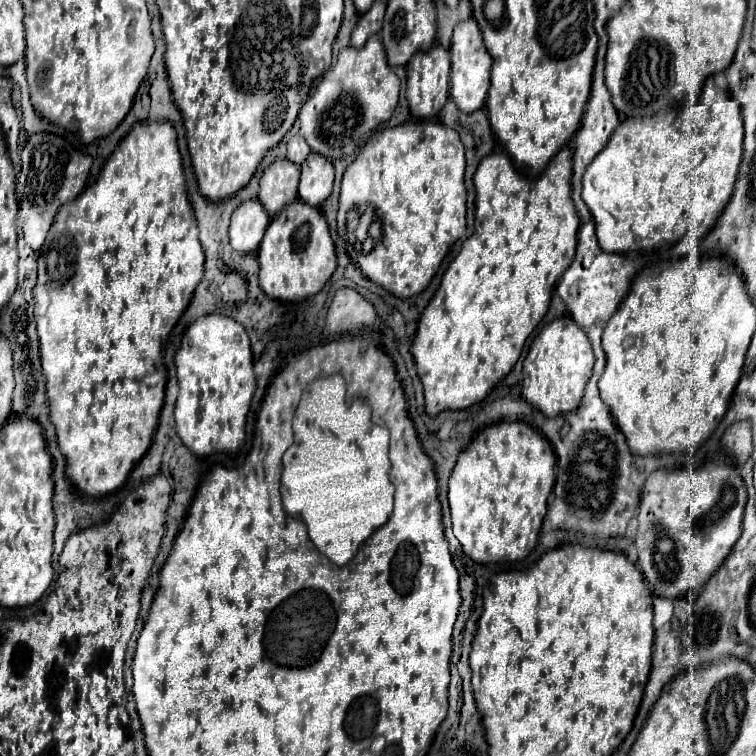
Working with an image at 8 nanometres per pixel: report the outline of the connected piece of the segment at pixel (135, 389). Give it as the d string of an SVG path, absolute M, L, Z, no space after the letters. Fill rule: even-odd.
M139 122L131 128L129 136L125 136L119 142L119 148L113 150L109 160L105 162L97 182L93 182L89 188L85 188L71 204L65 204L59 208L55 216L55 224L51 226L51 232L47 234L47 240L41 248L39 256L39 278L33 288L33 300L35 300L35 320L37 320L37 334L39 334L39 354L41 354L41 366L43 376L47 382L47 398L49 398L49 418L53 426L57 428L57 440L63 456L67 458L67 478L89 498L105 496L109 492L115 492L131 472L131 468L141 460L141 456L147 452L157 422L159 412L163 406L163 392L167 382L167 372L163 364L163 352L161 352L161 340L169 336L173 326L177 324L179 316L187 308L195 288L203 280L203 250L199 242L199 228L195 224L195 214L187 198L185 188L185 174L181 166L181 154L177 148L177 134L169 122Z

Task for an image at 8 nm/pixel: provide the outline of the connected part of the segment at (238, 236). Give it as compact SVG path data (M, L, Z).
M245 200L231 214L229 240L237 252L255 252L269 224L269 216L259 200Z

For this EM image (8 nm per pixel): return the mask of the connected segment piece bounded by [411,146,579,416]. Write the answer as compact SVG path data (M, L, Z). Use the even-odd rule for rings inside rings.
M569 146L561 148L557 156L551 158L551 164L547 164L547 168L537 176L537 178L525 178L519 172L515 172L511 158L503 152L503 150L495 150L491 152L491 156L485 156L479 166L477 172L473 176L475 182L475 232L471 238L467 238L463 242L461 252L455 256L455 260L449 264L449 268L445 270L445 276L437 288L437 292L433 294L431 302L427 304L427 308L423 310L421 318L419 318L419 328L417 328L417 336L415 342L411 346L411 354L415 358L415 366L417 366L417 376L425 388L425 410L431 416L437 416L443 410L461 410L461 408L469 408L471 404L483 400L489 390L503 378L509 374L509 370L513 368L513 364L517 362L525 340L529 338L529 334L535 330L535 326L541 322L541 318L545 316L547 308L549 308L549 300L551 300L551 292L555 288L555 284L559 282L559 278L563 276L563 272L569 268L573 256L575 256L575 244L577 244L577 230L579 230L579 216L577 210L573 206L571 200L571 150Z

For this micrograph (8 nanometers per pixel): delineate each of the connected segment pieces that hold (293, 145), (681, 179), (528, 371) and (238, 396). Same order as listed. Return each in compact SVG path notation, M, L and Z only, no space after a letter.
M295 134L295 136L287 142L287 158L289 158L291 162L295 162L295 164L301 164L301 162L307 158L309 152L311 152L311 148L307 146L307 142L303 140L301 134Z
M711 76L705 80L701 96L695 104L685 106L685 108L667 108L667 112L659 112L659 116L649 116L649 118L641 118L641 120L633 120L633 118L623 120L619 124L619 128L615 128L615 136L611 136L611 140L607 142L607 148L603 148L595 156L595 160L587 166L587 170L583 174L583 194L581 196L583 196L583 202L587 204L589 212L593 214L595 224L597 224L599 246L607 252L627 252L627 250L637 250L637 248L653 250L653 248L661 248L663 244L677 242L689 230L699 230L699 234L705 236L707 230L711 230L711 226L715 224L715 220L719 218L719 214L723 212L725 204L729 202L729 198L733 194L741 154L743 154L743 120L741 120L739 104L727 90L717 88L715 80Z
M561 316L549 322L531 342L531 348L523 362L523 390L521 396L545 412L545 416L557 416L561 412L575 410L583 398L587 380L593 372L593 352L583 328L571 320L571 316Z
M223 314L197 318L183 334L175 366L179 384L175 428L183 444L195 456L237 452L245 440L245 418L255 392L253 354L245 328Z

